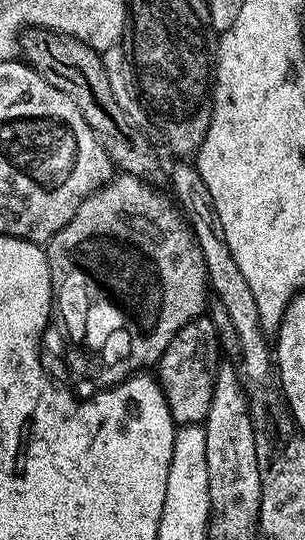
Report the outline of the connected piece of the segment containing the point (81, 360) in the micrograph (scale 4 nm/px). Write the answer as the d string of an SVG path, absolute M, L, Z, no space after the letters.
M117 173L108 179L106 185L99 186L86 200L82 200L82 204L78 208L78 212L74 212L70 224L66 224L66 228L59 230L46 244L54 306L58 311L58 318L60 314L65 328L68 329L69 340L72 341L72 351L68 354L68 362L82 377L97 382L97 387L100 388L117 385L134 374L155 367L159 363L160 357L166 352L170 340L174 340L174 336L180 329L191 322L193 318L201 317L210 301L206 264L202 260L202 252L198 248L196 239L192 237L192 228L188 225L179 205L167 193L164 195L158 187L152 185L156 184L133 174Z

